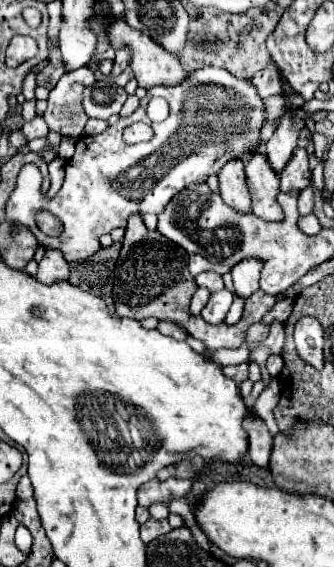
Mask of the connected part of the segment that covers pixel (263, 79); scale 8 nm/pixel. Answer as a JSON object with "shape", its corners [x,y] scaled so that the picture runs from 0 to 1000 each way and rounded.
{"shape":[[[811,111],[787,125],[763,129],[751,143],[757,143],[757,150],[769,153],[769,160],[781,164],[787,175],[829,168],[841,160],[841,129],[835,129],[835,118],[823,111]]]}

